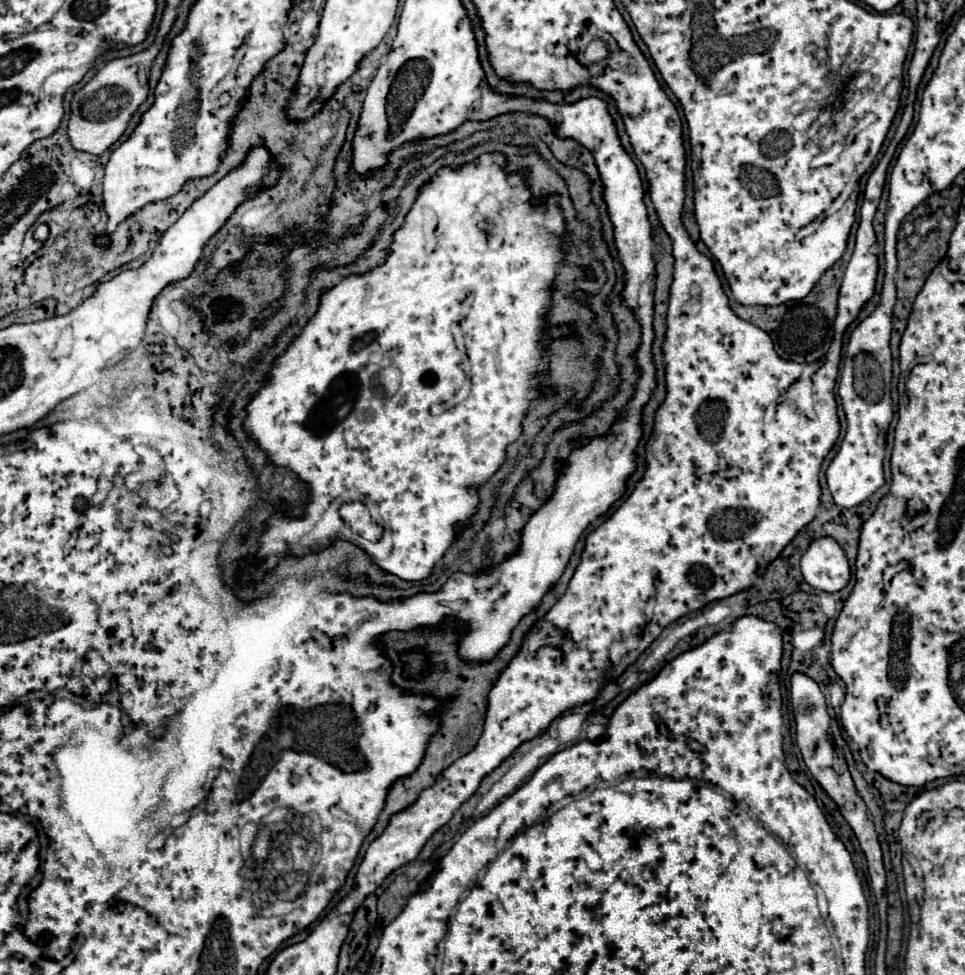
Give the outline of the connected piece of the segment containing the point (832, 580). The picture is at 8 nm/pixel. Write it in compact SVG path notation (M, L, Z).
M832 538L814 540L820 542L820 550L828 552L806 552L800 560L804 580L824 592L840 592L850 582L850 564L846 552Z

